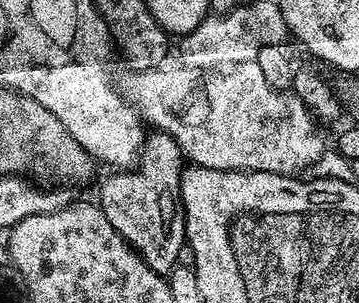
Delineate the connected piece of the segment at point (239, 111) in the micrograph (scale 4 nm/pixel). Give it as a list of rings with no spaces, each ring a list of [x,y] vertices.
[[[258,61],[234,63],[233,68],[228,69],[231,70],[228,74],[219,74],[209,79],[204,86],[199,86],[195,79],[198,77],[192,76],[186,69],[167,69],[128,69],[123,82],[121,78],[121,93],[148,127],[177,140],[188,163],[205,170],[256,170],[295,176],[303,172],[299,170],[322,156],[323,134],[319,131],[321,126],[315,115],[305,108],[305,104],[301,104],[294,92],[273,89],[269,80],[265,80]]]

